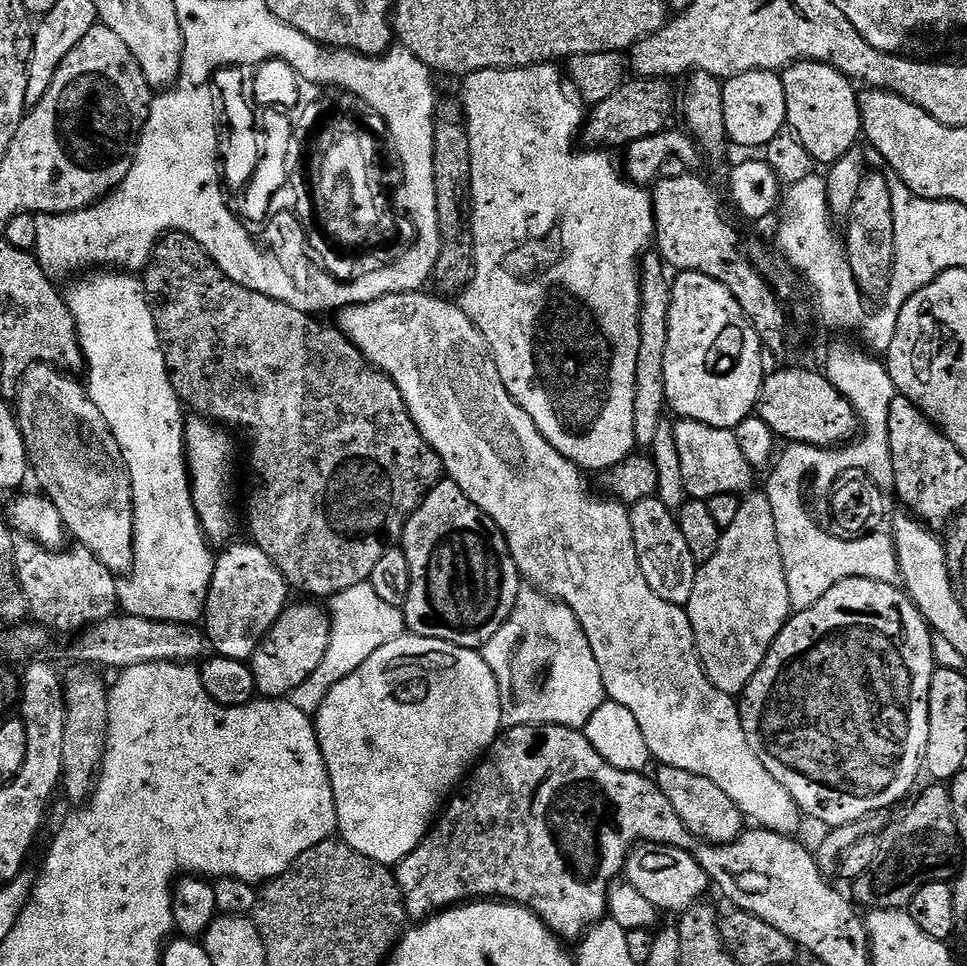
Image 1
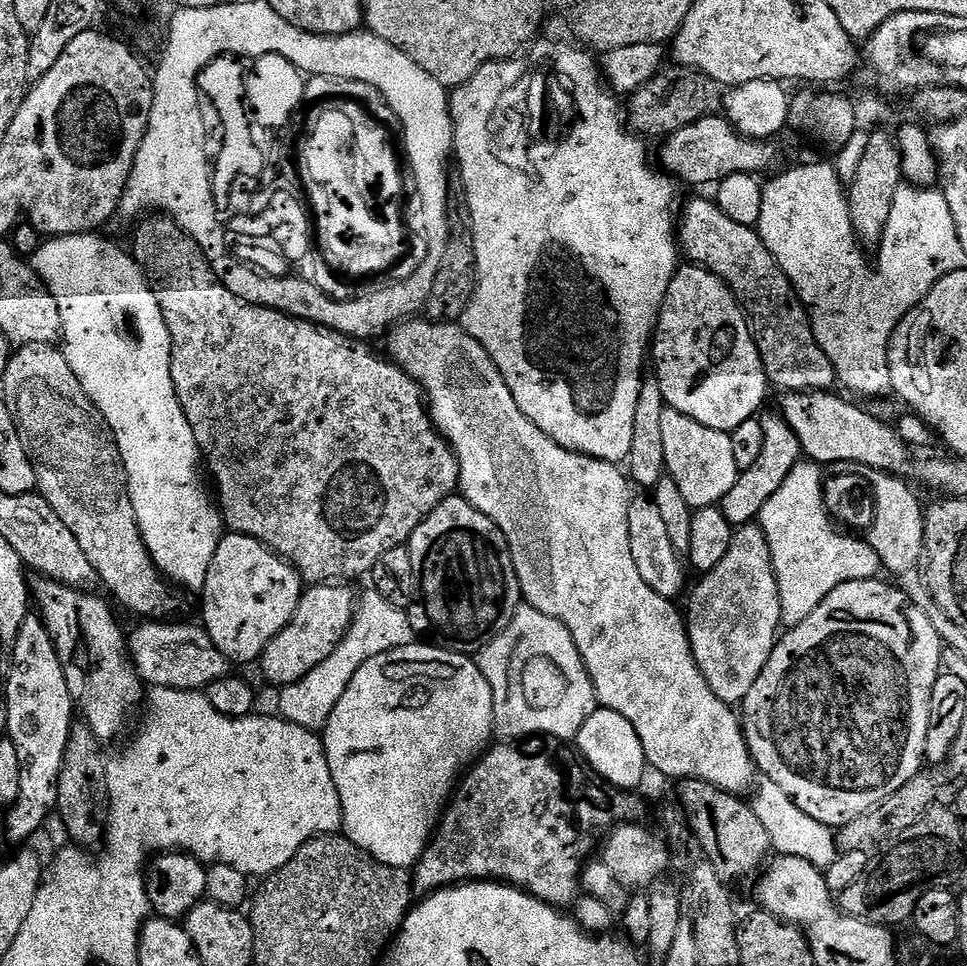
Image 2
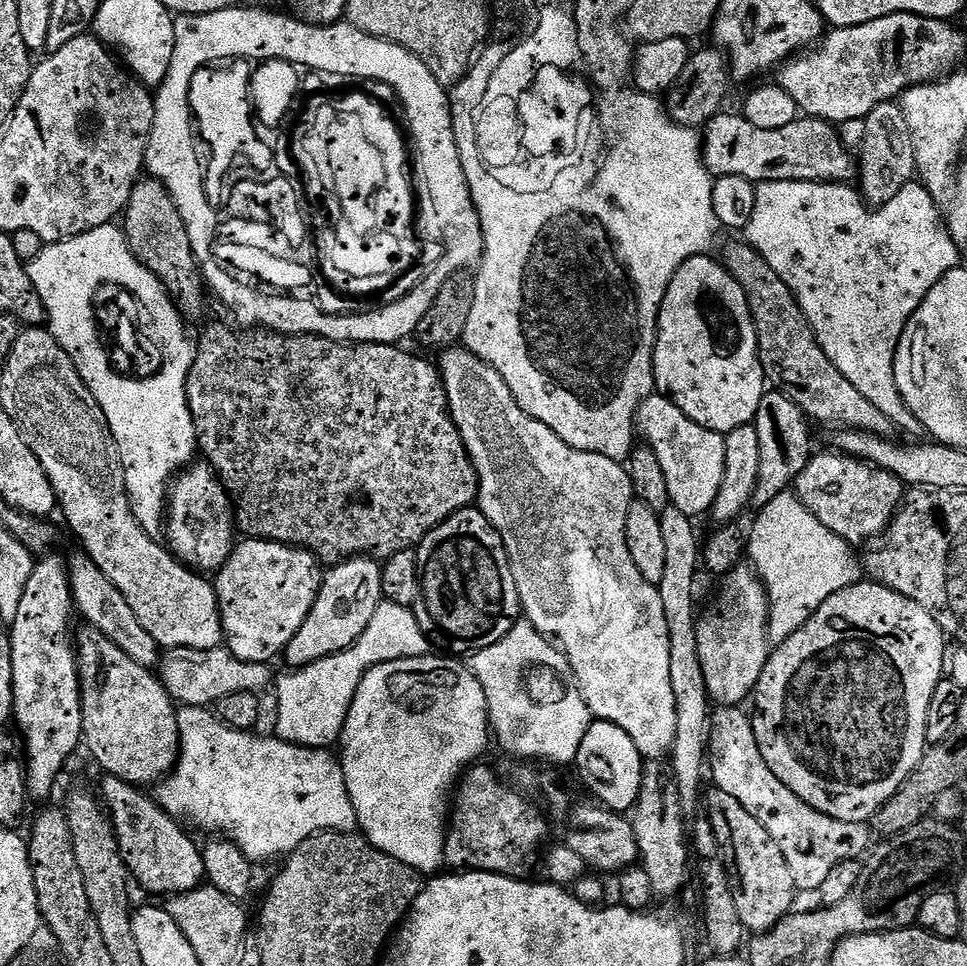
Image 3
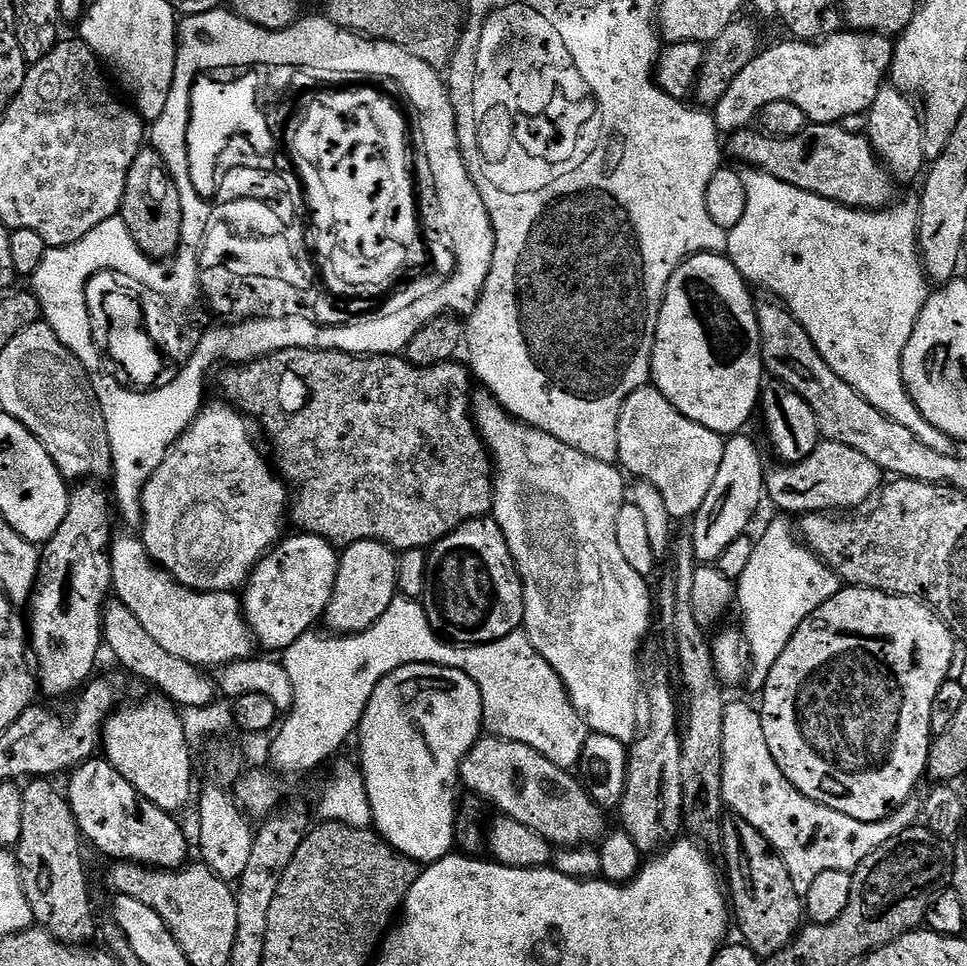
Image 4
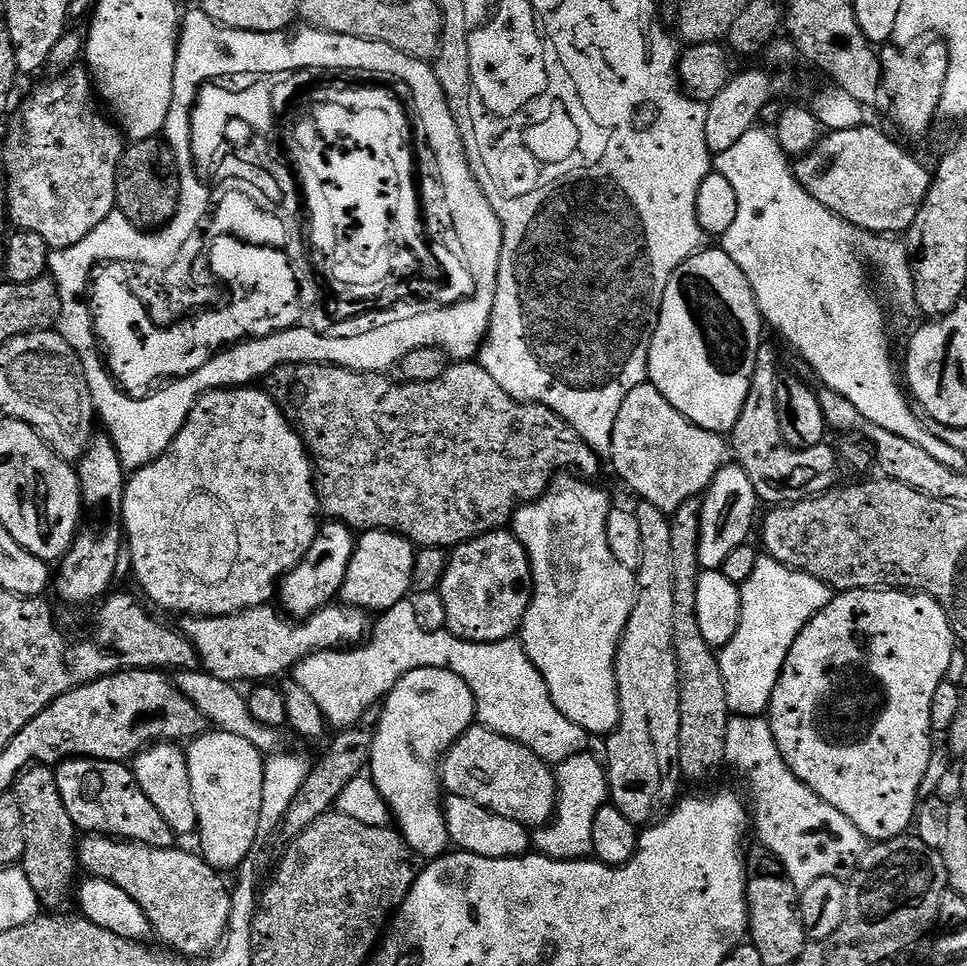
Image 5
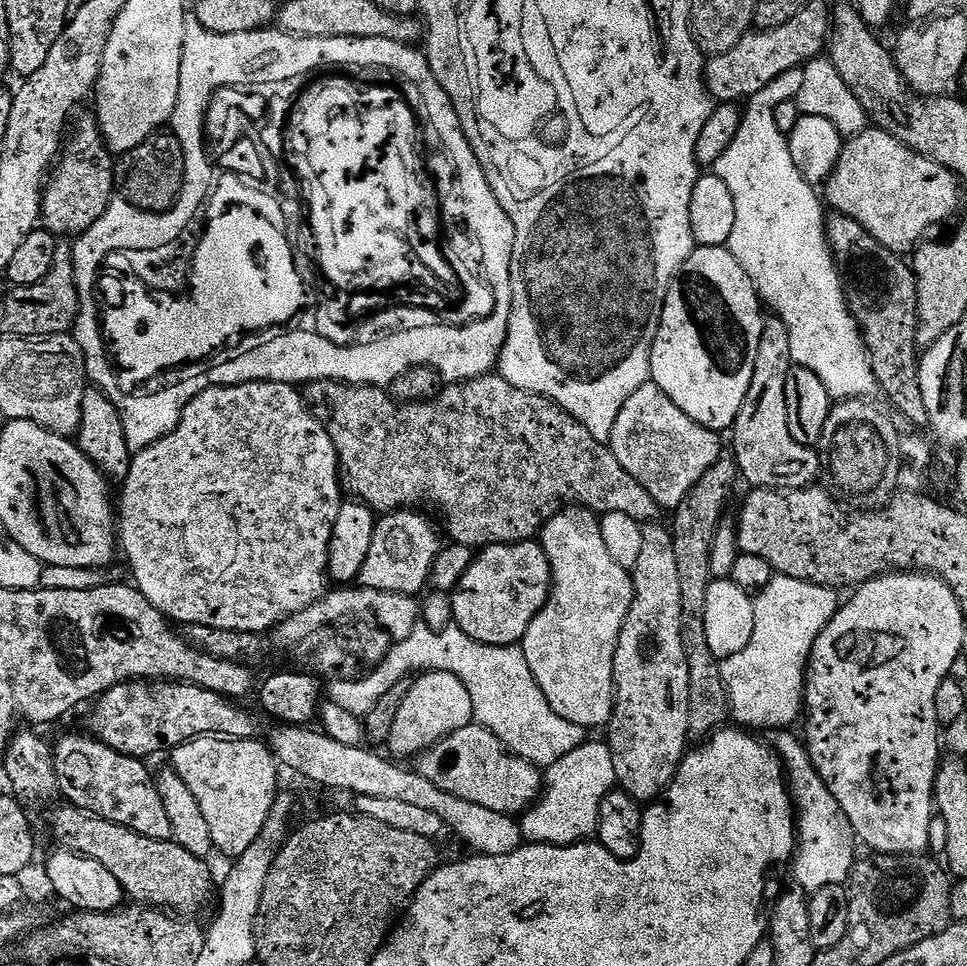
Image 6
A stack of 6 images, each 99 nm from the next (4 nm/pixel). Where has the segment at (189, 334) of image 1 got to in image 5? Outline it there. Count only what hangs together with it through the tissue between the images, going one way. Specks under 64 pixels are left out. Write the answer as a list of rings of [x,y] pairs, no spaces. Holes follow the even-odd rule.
[[[163,139],[138,140],[129,143],[124,149],[124,157],[118,166],[116,179],[116,207],[133,223],[134,227],[145,230],[159,230],[177,219],[179,208],[182,208],[180,198],[180,181],[182,173],[176,169],[176,155]],[[478,362],[449,363],[442,378],[417,384],[397,382],[391,375],[379,372],[355,372],[349,368],[339,368],[336,364],[284,364],[266,377],[266,391],[277,404],[286,406],[296,431],[308,447],[308,455],[312,457],[314,465],[316,497],[320,499],[321,513],[329,521],[342,523],[360,534],[399,532],[420,548],[451,550],[488,532],[507,529],[517,508],[521,504],[533,504],[540,499],[561,470],[575,470],[581,477],[596,478],[592,476],[599,474],[602,464],[601,457],[593,452],[590,445],[559,414],[541,404],[513,400]]]

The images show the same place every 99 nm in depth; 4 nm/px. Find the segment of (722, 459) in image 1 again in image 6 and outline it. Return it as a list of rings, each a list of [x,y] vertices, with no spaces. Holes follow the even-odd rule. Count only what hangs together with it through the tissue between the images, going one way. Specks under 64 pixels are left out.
[[[646,383],[622,406],[618,420],[614,422],[614,430],[610,447],[614,458],[654,498],[657,509],[675,510],[690,494],[694,482],[710,470],[716,461],[721,459],[721,437],[694,422],[654,383]]]

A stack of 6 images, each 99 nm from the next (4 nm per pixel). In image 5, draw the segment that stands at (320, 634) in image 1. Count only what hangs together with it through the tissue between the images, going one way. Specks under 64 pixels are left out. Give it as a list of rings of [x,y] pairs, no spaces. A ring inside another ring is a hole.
[[[399,532],[363,533],[356,541],[356,549],[350,558],[350,570],[346,570],[346,582],[342,582],[339,599],[348,607],[360,608],[369,614],[390,611],[398,602],[409,599],[413,591],[412,575],[417,551],[417,545]]]

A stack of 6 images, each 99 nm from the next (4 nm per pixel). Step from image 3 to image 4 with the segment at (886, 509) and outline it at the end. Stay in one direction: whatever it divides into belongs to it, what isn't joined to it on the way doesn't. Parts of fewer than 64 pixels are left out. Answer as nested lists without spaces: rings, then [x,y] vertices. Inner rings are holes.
[[[824,440],[814,454],[810,454],[810,458],[779,467],[767,469],[764,487],[767,499],[773,500],[784,512],[832,514],[837,510],[855,510],[869,503],[882,487],[880,468],[874,466],[866,454],[858,454],[854,446],[842,446],[842,442]]]

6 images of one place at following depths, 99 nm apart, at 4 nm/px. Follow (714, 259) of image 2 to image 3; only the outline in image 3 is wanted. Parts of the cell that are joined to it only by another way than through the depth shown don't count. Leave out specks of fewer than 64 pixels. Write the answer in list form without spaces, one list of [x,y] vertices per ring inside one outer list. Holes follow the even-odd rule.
[[[740,242],[729,246],[726,267],[734,282],[738,282],[746,294],[758,338],[758,354],[765,381],[773,389],[788,393],[809,421],[829,424],[832,430],[853,428],[891,437],[894,425],[890,418],[886,418],[886,414],[882,414],[882,410],[878,410],[870,398],[858,394],[857,388],[842,378],[842,370],[838,370],[830,358],[826,358],[790,286],[786,286],[786,282],[782,282],[782,278],[770,270],[766,258],[762,258],[762,254],[758,254],[758,250],[746,242]]]

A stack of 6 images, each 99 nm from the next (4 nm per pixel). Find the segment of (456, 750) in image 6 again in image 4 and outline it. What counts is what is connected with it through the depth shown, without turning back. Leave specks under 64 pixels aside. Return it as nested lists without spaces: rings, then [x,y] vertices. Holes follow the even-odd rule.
[[[491,734],[485,735],[472,747],[460,767],[461,785],[465,789],[468,787],[474,795],[496,804],[497,813],[510,817],[514,822],[522,822],[522,826],[530,826],[530,830],[546,838],[553,846],[564,848],[592,846],[603,840],[606,835],[606,827],[604,828],[606,812],[593,800],[591,791],[579,779],[576,781],[572,775],[569,769],[554,766],[554,762],[538,754],[538,750],[522,742],[504,740],[501,736]]]

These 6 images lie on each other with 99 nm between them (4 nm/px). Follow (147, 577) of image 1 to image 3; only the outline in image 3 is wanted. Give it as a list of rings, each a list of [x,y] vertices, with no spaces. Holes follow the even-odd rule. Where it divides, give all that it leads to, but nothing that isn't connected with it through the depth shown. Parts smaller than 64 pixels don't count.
[[[115,223],[98,226],[97,230],[62,242],[45,244],[38,257],[29,261],[26,267],[35,292],[44,304],[48,331],[58,346],[70,354],[82,382],[86,382],[90,394],[94,394],[98,406],[102,406],[106,422],[110,422],[110,430],[114,434],[114,442],[118,442],[118,454],[122,458],[130,510],[134,510],[134,518],[138,518],[146,534],[159,537],[166,528],[166,497],[170,481],[181,469],[193,463],[198,452],[196,431],[186,398],[188,375],[196,357],[193,337],[192,340],[188,337],[183,319],[168,320],[168,336],[164,336],[164,340],[168,340],[168,368],[164,368],[156,380],[144,380],[144,384],[116,380],[124,370],[139,373],[158,370],[159,360],[162,360],[162,366],[166,366],[166,350],[154,338],[146,336],[142,326],[142,297],[152,294],[154,290],[161,291],[161,282],[142,266],[142,262],[138,262],[138,258],[134,258],[123,229]],[[92,300],[102,300],[99,308],[92,305]]]

